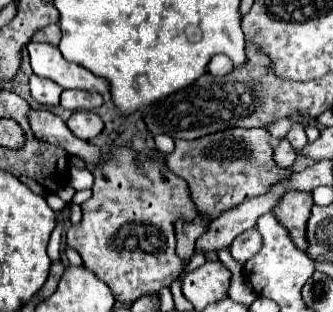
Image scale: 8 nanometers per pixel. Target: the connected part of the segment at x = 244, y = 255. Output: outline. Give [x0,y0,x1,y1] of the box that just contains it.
[230,227,262,263]

